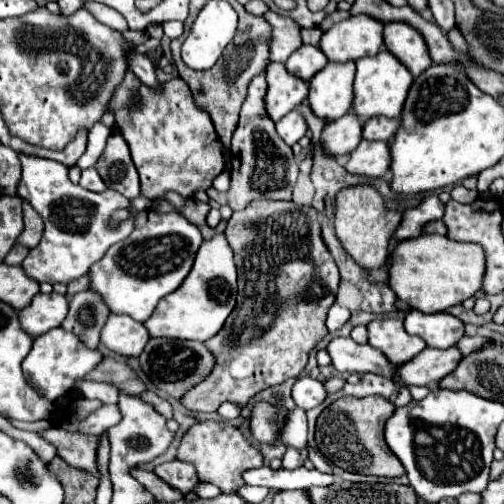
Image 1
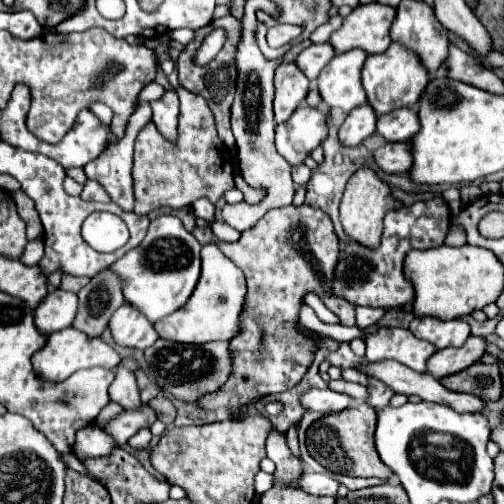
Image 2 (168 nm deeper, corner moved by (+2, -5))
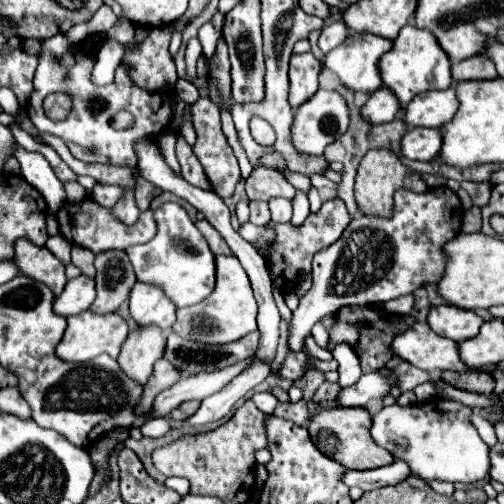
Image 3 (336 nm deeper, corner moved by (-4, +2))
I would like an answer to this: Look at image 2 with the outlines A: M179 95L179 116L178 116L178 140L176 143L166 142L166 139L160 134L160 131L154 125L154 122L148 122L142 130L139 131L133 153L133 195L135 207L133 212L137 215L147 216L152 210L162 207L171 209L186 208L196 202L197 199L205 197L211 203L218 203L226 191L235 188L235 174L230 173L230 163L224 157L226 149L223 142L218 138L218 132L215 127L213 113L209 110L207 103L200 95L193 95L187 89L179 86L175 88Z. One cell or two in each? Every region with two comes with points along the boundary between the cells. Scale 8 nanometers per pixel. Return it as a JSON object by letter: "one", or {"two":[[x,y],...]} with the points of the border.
{"A":"one"}

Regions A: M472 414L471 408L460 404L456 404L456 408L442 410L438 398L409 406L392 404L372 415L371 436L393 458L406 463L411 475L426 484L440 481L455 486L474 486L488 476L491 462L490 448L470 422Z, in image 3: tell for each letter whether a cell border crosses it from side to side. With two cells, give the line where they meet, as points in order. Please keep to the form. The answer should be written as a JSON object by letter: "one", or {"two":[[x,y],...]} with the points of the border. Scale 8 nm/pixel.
{"A":"one"}

